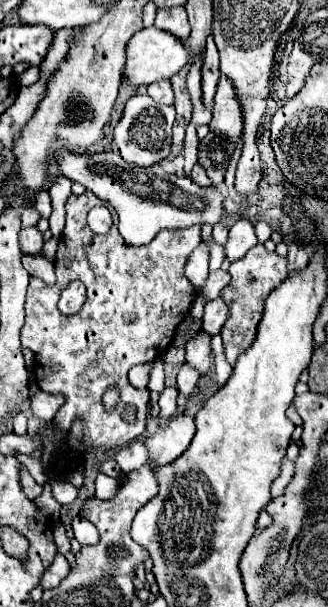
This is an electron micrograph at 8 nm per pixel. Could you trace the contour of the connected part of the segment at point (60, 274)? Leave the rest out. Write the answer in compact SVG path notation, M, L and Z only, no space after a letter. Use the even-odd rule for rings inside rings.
M86 191L84 195L70 195L66 203L66 227L62 233L62 239L58 243L56 253L56 283L52 287L39 278L31 277L26 293L26 323L22 327L22 347L28 347L34 351L34 375L36 383L46 393L60 393L64 395L64 405L54 417L54 423L62 431L70 431L70 425L74 419L84 421L84 453L88 451L110 451L114 447L124 447L126 443L140 437L146 429L146 415L148 415L148 401L150 391L148 389L136 389L128 383L128 371L132 365L138 363L152 363L162 353L166 353L168 345L174 341L176 327L186 319L190 305L196 297L190 281L184 275L184 265L188 255L196 249L198 243L202 243L200 237L200 225L192 225L186 229L164 229L158 233L148 245L134 247L124 243L122 235L118 235L118 217L116 211L112 213L112 227L106 235L96 235L86 223L86 215L94 205L104 205L92 191ZM80 281L86 287L86 303L80 313L76 315L60 315L56 303L62 293L62 289L68 287L68 283ZM110 387L120 387L120 405L114 413L106 413L102 405L102 393ZM126 407L136 409L136 417L132 423L122 419L122 413Z

